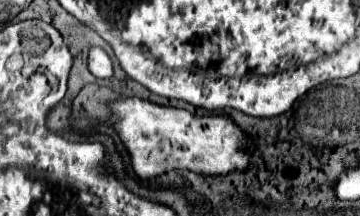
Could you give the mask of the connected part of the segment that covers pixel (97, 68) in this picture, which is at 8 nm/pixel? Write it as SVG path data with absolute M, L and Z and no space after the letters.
M90 47L88 49L88 67L90 67L92 75L96 75L100 79L110 79L112 77L112 61L110 61L108 53L100 47Z

